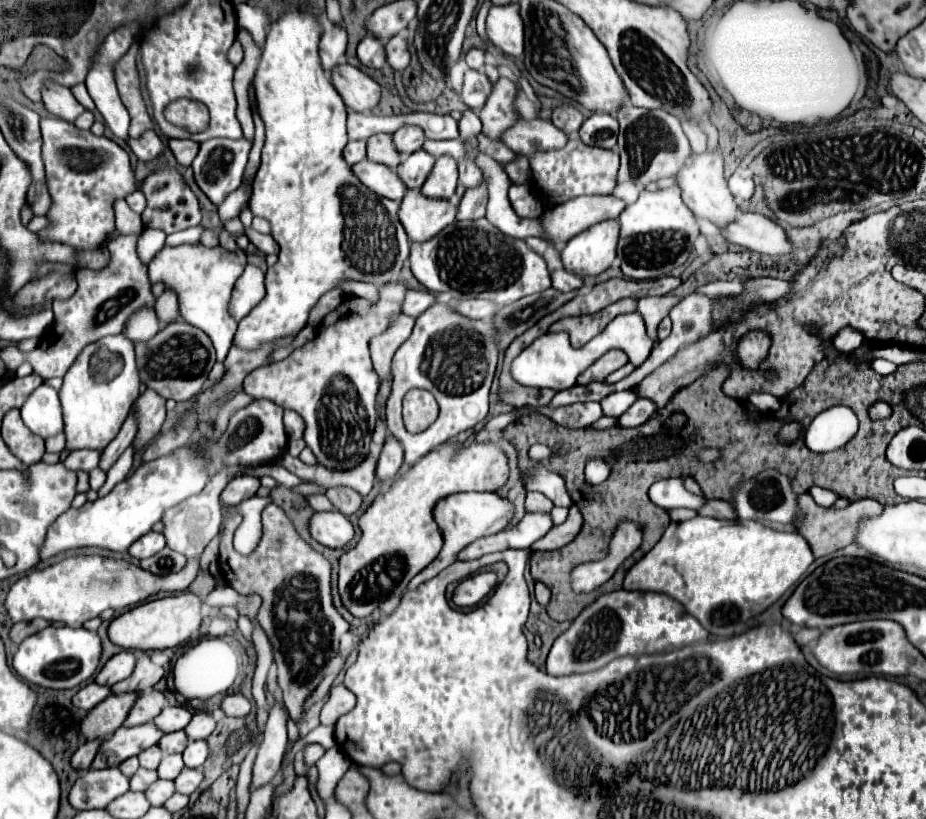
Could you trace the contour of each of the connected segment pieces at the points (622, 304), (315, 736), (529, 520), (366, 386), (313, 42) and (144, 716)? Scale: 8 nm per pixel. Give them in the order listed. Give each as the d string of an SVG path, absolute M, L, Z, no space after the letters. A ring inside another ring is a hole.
M624 298L606 306L604 310L600 310L596 314L562 318L562 320L554 322L548 332L568 332L572 346L584 346L594 336L598 336L598 332L602 332L608 326L608 322L618 314L634 311L636 311L636 299Z
M324 725L317 726L315 729L310 731L304 739L299 740L304 740L306 744L318 743L326 750L337 745L334 736L334 727L326 727Z
M528 512L524 518L498 534L492 534L488 538L480 538L460 550L460 556L456 560L476 560L484 554L498 552L498 550L526 549L530 548L536 540L540 540L550 528L552 528L552 516L548 512Z
M388 284L382 290L380 300L376 304L366 302L364 298L350 296L338 310L334 310L332 314L328 314L324 318L324 322L312 342L294 350L286 360L282 360L278 364L256 368L254 372L250 372L244 378L246 394L250 394L252 398L270 398L272 402L276 402L284 408L290 408L304 418L306 446L314 452L318 464L322 464L330 470L354 468L356 464L360 464L360 460L366 460L366 456L370 452L372 432L374 432L376 420L378 420L376 400L374 400L374 396L378 392L378 374L372 368L368 342L372 336L384 332L384 328L388 326L392 316L400 314L400 302L404 300L404 292L406 292L404 284Z
M292 4L288 6L288 10L270 26L268 38L266 38L266 50L262 52L262 60L260 60L260 68L256 72L256 96L258 96L258 108L260 108L260 118L266 126L266 142L262 148L262 164L256 172L254 178L254 186L252 186L252 196L250 196L250 210L252 216L256 218L264 218L270 222L270 236L278 242L280 246L280 254L278 254L278 264L270 266L266 272L266 296L264 300L254 306L250 310L248 316L244 316L238 324L238 332L234 336L234 346L236 348L244 348L244 350L256 350L262 348L264 344L276 344L284 338L292 338L296 336L306 324L308 324L308 314L314 308L314 304L320 300L320 296L324 296L326 292L330 292L332 288L338 288L340 282L344 280L358 280L358 282L370 282L370 284L386 284L386 282L394 282L402 270L404 260L408 258L408 248L410 242L406 238L404 228L398 222L398 202L382 198L378 194L374 194L370 188L366 188L350 170L350 166L346 164L342 150L348 142L346 138L346 106L340 98L340 94L336 92L336 88L330 84L330 80L326 80L322 64L320 64L320 56L318 56L318 44L320 44L320 36L322 36L324 28L320 24L320 20L316 18L316 14L312 14L308 10L308 4Z
M146 690L138 696L124 726L138 726L138 724L152 722L162 712L164 706L166 706L166 696L160 690Z

